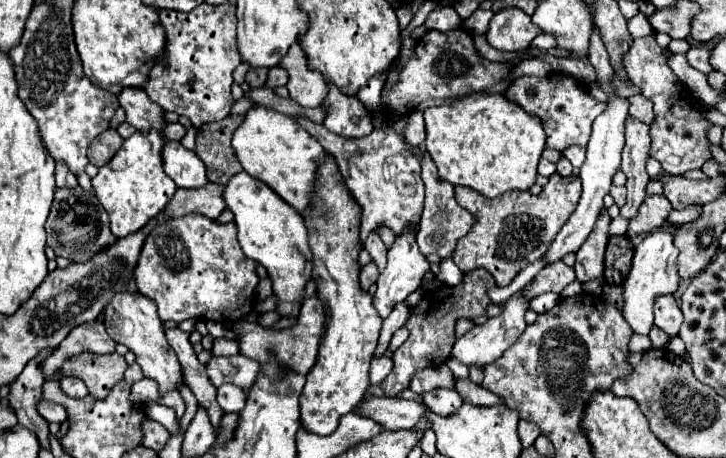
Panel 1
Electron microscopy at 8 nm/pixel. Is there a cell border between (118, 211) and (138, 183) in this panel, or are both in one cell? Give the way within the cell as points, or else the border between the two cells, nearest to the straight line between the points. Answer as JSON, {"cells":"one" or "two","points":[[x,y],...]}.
{"cells":"one","points":[[131,176]]}

